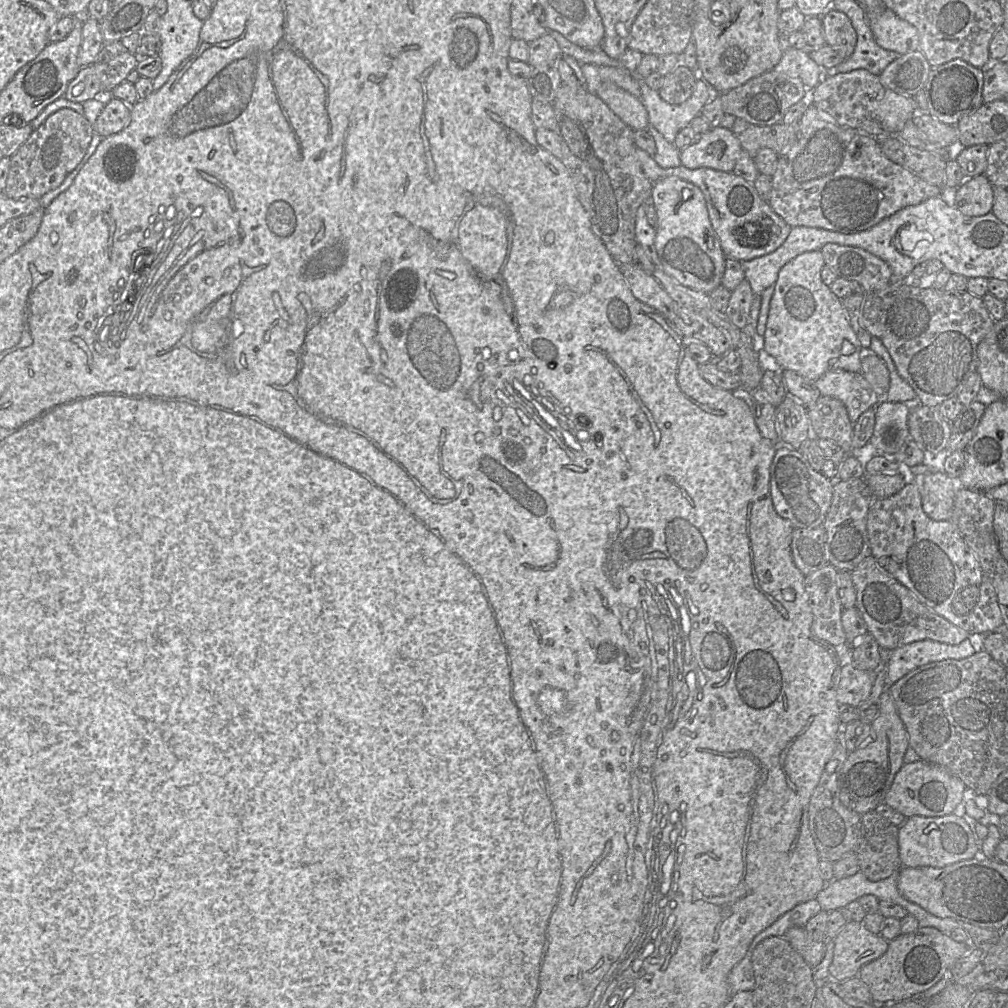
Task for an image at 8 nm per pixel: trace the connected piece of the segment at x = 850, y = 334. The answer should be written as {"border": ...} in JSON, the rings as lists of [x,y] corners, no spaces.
{"border":[[[820,251],[798,255],[779,271],[770,301],[763,350],[779,365],[781,370],[791,370],[805,379],[815,382],[829,371],[843,370],[861,373],[862,346],[854,333],[841,300],[821,279],[825,262]]]}

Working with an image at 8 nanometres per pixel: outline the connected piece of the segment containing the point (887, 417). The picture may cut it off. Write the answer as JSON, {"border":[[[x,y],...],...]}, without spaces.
{"border":[[[881,402],[875,408],[875,426],[870,443],[878,456],[894,457],[909,439],[910,407],[904,403]]]}

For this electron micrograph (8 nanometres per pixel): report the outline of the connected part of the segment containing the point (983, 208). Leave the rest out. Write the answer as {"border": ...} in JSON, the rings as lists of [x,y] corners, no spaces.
{"border":[[[982,174],[966,178],[957,188],[954,206],[966,216],[983,216],[991,212],[993,185]]]}

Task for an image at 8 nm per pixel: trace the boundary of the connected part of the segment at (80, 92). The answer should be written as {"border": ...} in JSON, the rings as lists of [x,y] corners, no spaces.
{"border":[[[91,64],[80,69],[78,75],[70,82],[64,98],[73,102],[83,103],[94,98],[109,100],[113,96],[102,93],[102,82],[97,65]]]}

